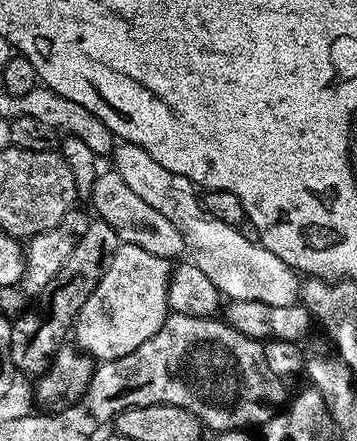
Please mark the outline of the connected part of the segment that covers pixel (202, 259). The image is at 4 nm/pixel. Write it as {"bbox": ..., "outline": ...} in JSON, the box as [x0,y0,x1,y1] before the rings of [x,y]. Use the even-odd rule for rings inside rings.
{"bbox":[110,142,302,306],"outline":[[[124,142],[117,145],[110,155],[111,165],[130,184],[131,190],[150,208],[158,208],[174,228],[184,238],[184,245],[191,261],[196,263],[206,276],[218,288],[225,299],[241,302],[242,300],[258,300],[267,306],[278,304],[294,304],[300,298],[302,278],[274,252],[270,252],[259,241],[247,238],[243,229],[222,224],[218,216],[210,216],[210,212],[204,210],[204,203],[197,187],[187,176],[178,176],[170,172],[170,168],[162,168],[150,152],[132,142]],[[196,193],[198,193],[196,195]],[[192,253],[192,254],[191,254]]]}

